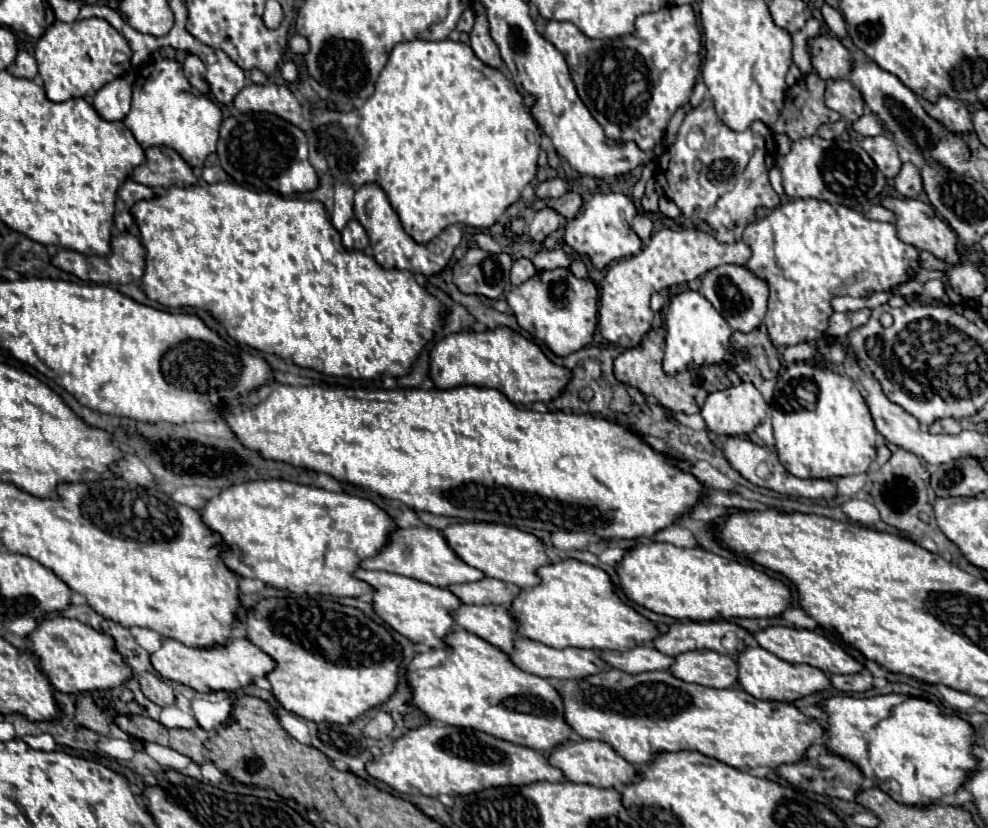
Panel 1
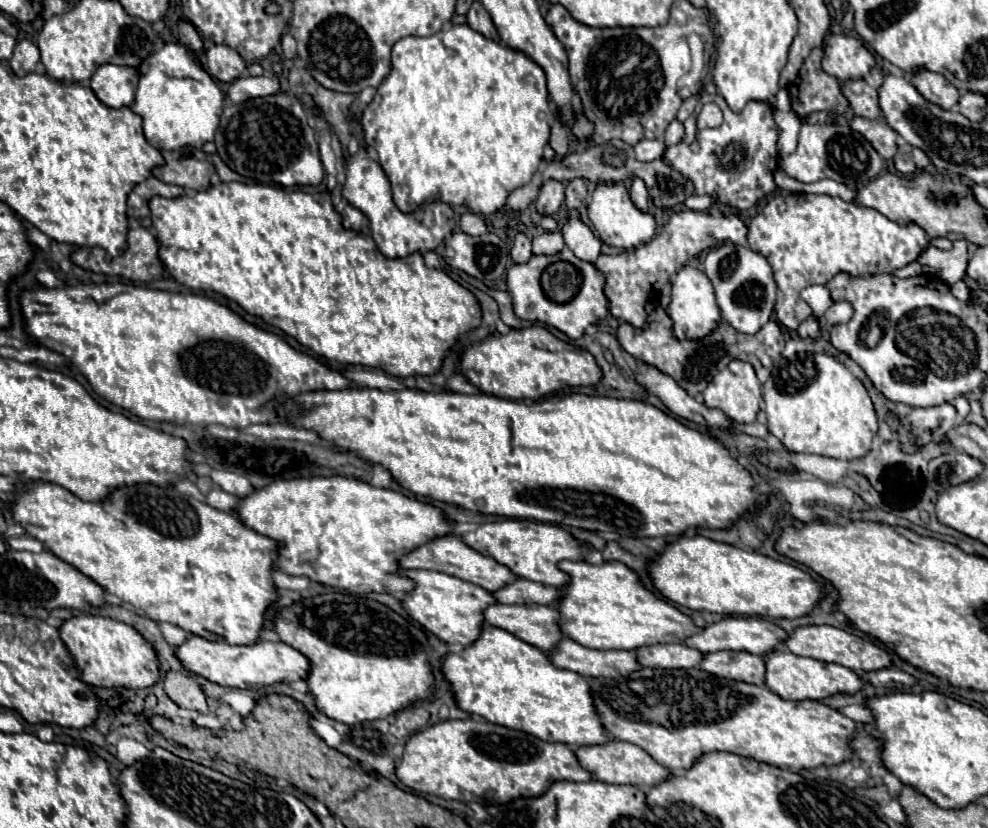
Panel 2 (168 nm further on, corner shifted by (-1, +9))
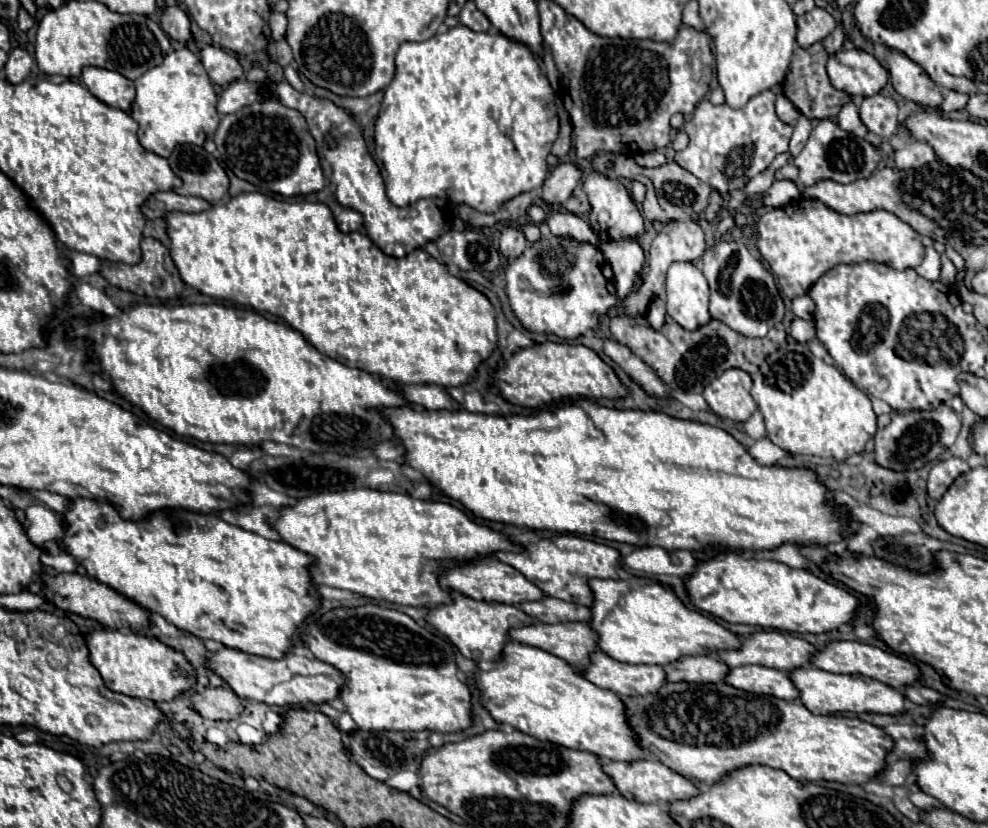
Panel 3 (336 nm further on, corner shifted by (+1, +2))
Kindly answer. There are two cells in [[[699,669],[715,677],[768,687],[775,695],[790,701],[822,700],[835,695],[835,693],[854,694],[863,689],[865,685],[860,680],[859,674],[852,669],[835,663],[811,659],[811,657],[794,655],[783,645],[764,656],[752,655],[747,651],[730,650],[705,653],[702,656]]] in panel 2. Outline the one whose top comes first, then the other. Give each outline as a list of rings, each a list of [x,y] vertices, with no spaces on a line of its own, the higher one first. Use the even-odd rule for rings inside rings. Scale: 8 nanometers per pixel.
[[[783,645],[773,649],[770,653],[766,653],[763,659],[765,664],[765,687],[785,700],[822,700],[835,695],[835,693],[854,694],[863,689],[865,685],[860,680],[859,674],[852,669],[847,669],[847,667],[835,663],[811,659],[811,657],[794,655]]]
[[[723,650],[705,653],[699,669],[715,677],[765,686],[763,656],[752,655],[747,651]]]

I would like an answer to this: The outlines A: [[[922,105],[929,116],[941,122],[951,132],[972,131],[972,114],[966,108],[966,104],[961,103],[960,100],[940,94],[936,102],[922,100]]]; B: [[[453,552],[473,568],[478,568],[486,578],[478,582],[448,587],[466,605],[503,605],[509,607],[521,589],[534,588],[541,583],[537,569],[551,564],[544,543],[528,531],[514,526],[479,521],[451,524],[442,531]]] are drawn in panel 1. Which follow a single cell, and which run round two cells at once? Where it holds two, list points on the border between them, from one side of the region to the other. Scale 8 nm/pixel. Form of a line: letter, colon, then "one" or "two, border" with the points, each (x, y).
A: one
B: two, border (486, 577), (501, 579), (522, 588)

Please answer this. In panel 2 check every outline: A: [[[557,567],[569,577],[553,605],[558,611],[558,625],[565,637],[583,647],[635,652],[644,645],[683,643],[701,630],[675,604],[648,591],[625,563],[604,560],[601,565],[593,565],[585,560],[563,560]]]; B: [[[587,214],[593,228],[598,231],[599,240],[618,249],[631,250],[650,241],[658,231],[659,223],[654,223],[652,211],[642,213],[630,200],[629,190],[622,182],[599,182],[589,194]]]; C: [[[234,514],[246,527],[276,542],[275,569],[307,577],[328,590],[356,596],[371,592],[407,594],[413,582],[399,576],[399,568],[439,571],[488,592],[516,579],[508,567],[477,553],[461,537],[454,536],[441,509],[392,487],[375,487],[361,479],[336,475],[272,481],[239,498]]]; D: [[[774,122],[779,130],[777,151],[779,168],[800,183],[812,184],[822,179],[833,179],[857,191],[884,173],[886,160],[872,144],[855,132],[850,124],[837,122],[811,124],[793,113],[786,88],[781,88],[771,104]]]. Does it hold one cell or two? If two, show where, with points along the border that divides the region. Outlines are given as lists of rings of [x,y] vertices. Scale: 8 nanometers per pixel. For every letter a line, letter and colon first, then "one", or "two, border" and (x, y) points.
A: one
B: one
C: two, border (452, 534), (445, 533), (432, 537), (405, 552), (397, 559), (399, 567)
D: two, border (804, 121), (799, 128), (795, 148), (780, 159)

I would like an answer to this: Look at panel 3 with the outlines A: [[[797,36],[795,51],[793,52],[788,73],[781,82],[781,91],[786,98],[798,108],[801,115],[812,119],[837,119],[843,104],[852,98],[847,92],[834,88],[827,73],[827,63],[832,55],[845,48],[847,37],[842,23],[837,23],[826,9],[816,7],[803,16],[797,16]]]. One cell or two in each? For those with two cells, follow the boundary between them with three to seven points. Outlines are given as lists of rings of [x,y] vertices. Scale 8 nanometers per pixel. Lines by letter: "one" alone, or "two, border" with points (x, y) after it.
A: two, border (837, 23), (831, 32), (820, 41), (806, 47), (797, 46)

